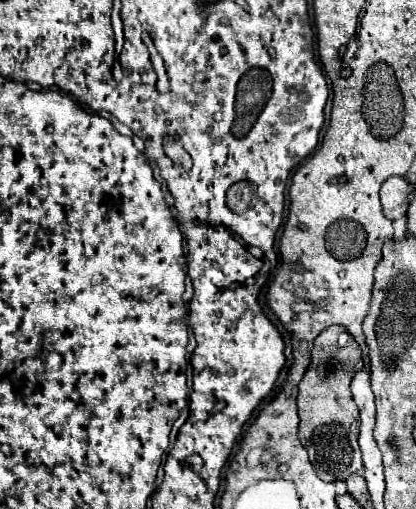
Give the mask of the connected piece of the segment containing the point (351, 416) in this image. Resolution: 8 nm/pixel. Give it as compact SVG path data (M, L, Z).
M330 326L324 330L312 348L310 366L300 382L298 392L298 416L300 416L300 442L308 452L308 458L316 474L324 482L346 480L350 474L362 470L362 458L358 448L358 406L352 400L350 380L362 368L362 352L354 338L344 348L338 346L342 326Z

